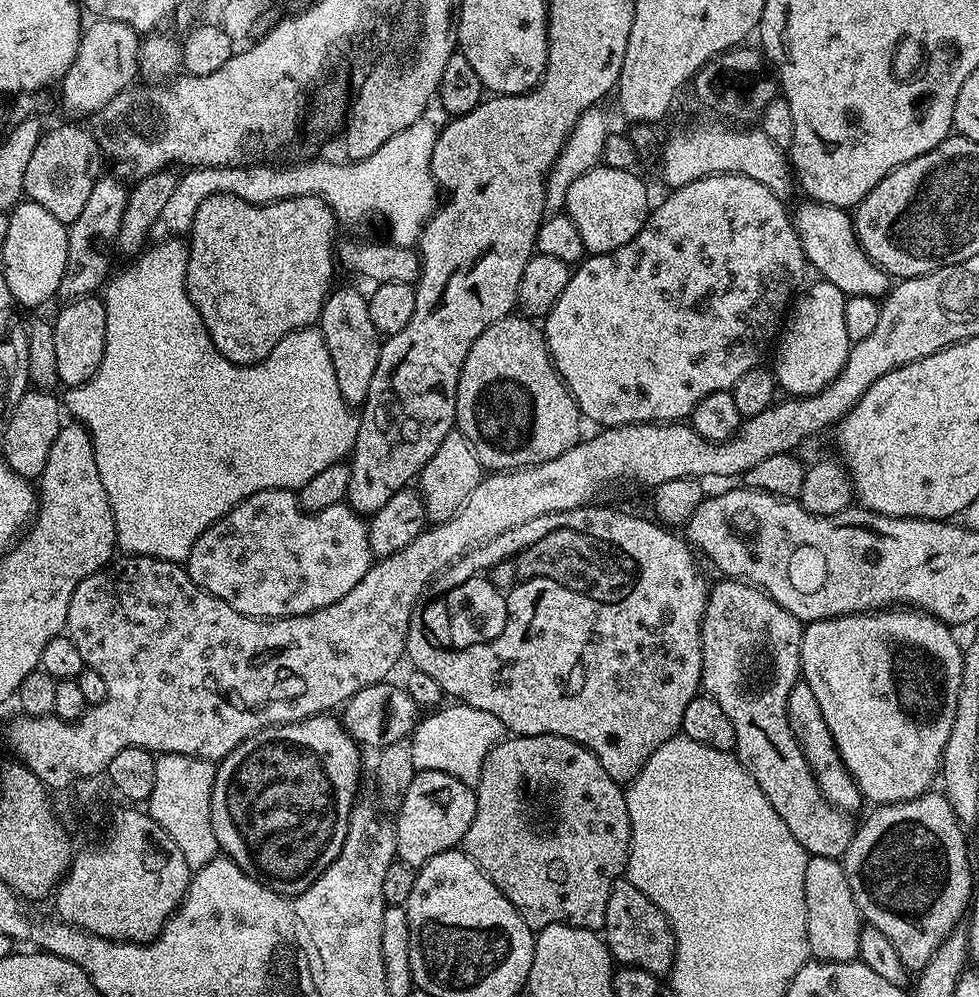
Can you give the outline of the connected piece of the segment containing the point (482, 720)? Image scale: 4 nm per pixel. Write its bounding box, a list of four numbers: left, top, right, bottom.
[408,702,506,786]

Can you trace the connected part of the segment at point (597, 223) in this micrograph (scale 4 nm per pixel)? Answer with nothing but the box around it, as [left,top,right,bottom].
[563,162,650,253]

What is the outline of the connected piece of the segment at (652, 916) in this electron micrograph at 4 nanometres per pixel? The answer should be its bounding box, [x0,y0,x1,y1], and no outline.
[602,878,676,978]

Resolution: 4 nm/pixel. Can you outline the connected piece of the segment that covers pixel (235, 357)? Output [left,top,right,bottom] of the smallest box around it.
[186,192,338,364]

